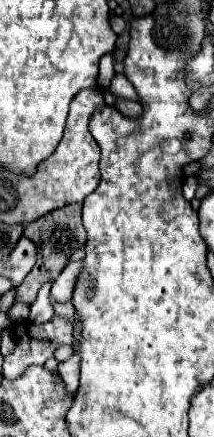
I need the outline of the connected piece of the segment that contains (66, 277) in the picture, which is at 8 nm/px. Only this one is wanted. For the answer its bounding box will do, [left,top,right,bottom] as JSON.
[51,260,81,300]

